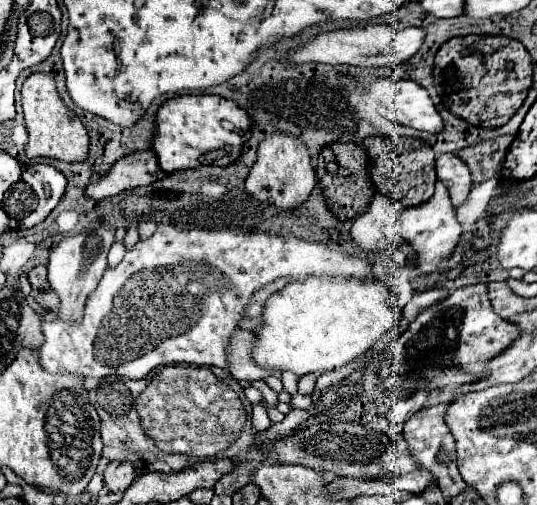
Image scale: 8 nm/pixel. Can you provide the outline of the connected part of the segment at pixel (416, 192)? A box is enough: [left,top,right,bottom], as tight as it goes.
[364,137,436,207]

